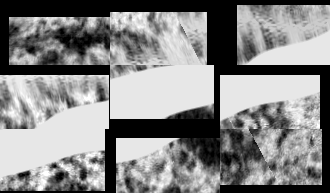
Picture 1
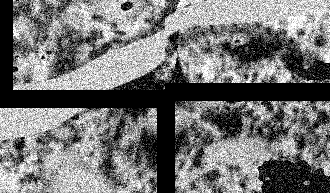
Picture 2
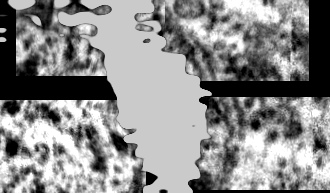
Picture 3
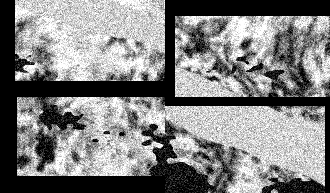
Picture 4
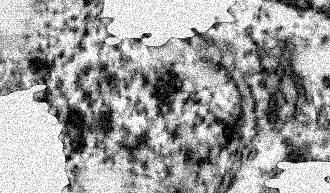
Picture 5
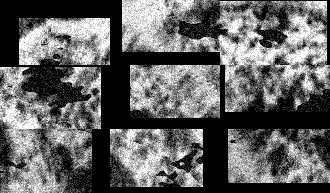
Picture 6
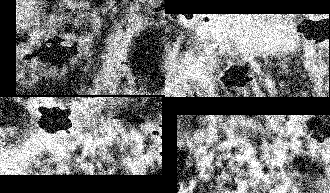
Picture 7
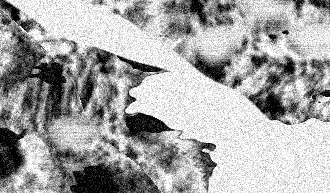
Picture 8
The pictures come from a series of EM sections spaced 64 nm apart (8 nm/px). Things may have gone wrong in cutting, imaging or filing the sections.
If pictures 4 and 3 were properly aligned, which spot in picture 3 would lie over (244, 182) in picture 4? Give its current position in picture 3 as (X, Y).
(257, 171)

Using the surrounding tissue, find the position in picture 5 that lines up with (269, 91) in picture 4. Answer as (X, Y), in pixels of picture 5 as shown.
(258, 99)

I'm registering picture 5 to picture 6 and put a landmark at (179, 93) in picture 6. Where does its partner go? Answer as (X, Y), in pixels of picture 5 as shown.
(181, 104)

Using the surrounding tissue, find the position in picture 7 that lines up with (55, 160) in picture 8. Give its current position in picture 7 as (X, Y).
(95, 65)

